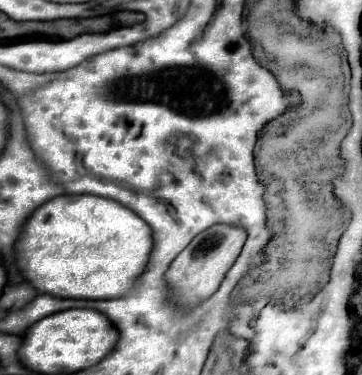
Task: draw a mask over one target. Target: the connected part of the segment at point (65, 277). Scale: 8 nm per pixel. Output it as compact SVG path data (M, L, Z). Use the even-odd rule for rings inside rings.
M59 195L43 203L23 225L17 239L17 267L29 283L53 297L63 299L115 299L127 295L147 269L153 249L151 227L131 209L97 195Z

